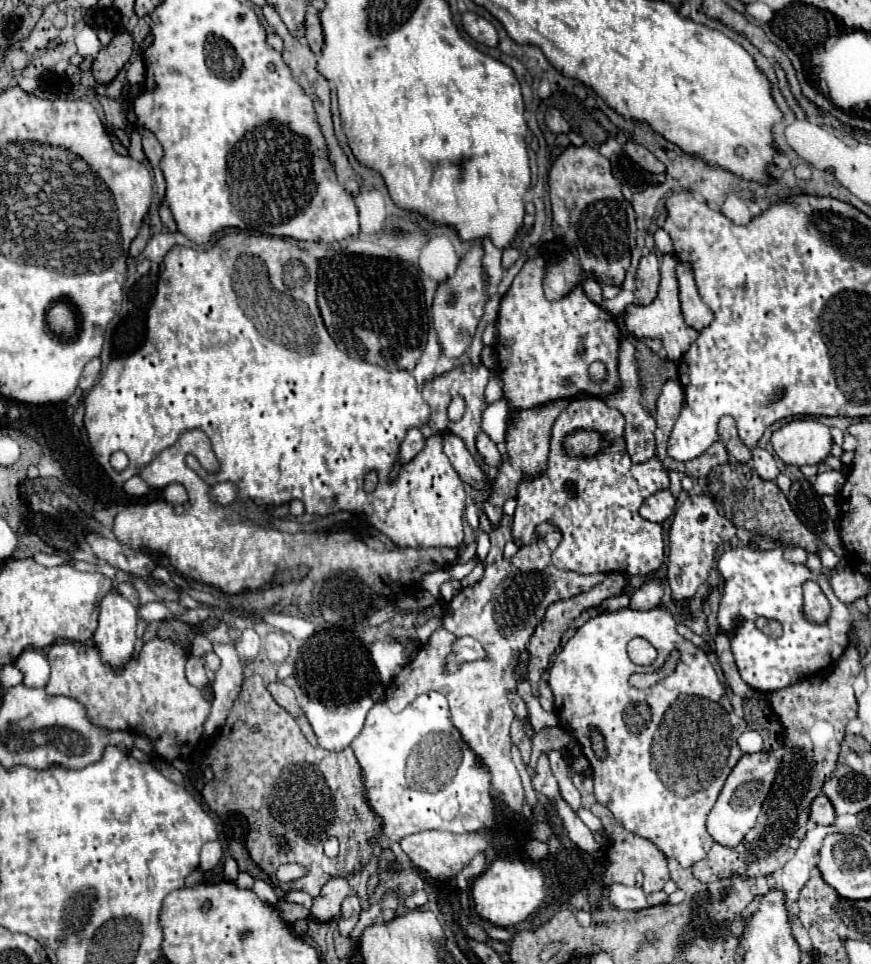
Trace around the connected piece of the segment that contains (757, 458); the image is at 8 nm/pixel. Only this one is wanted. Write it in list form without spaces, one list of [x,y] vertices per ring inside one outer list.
[[[763,448],[753,450],[753,468],[763,480],[775,480],[779,476],[779,468],[777,468],[775,458]]]

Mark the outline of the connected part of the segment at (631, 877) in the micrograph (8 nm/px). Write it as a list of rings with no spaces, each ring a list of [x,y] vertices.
[[[575,774],[573,778],[573,784],[575,788],[581,792],[581,798],[583,798],[583,808],[591,810],[595,816],[599,816],[599,820],[603,822],[603,830],[611,836],[611,844],[607,846],[607,858],[609,858],[609,864],[611,868],[607,868],[605,876],[603,876],[604,885],[611,885],[611,882],[619,882],[619,884],[625,884],[625,886],[635,886],[635,874],[641,870],[645,874],[645,880],[643,880],[643,892],[651,894],[651,892],[657,892],[663,888],[663,884],[669,880],[669,870],[667,870],[667,858],[663,856],[663,852],[647,838],[641,838],[641,836],[635,836],[633,832],[625,830],[617,820],[615,816],[609,812],[609,808],[605,808],[603,804],[597,802],[595,794],[593,794],[593,778],[587,778],[583,774]]]

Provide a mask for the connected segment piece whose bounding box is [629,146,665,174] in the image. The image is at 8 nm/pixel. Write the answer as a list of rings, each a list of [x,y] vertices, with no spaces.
[[[639,146],[639,150],[635,150],[635,152],[629,152],[631,156],[633,156],[633,160],[641,166],[641,168],[645,168],[645,170],[649,170],[649,172],[653,172],[653,174],[659,174],[659,172],[665,172],[665,166],[663,166],[663,162],[659,162],[645,146]]]

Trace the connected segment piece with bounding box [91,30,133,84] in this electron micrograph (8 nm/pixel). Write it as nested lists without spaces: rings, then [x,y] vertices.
[[[127,30],[115,34],[109,46],[103,46],[93,62],[91,72],[95,80],[101,84],[111,82],[117,76],[117,72],[127,64],[131,52],[133,52],[133,34],[129,34]]]

